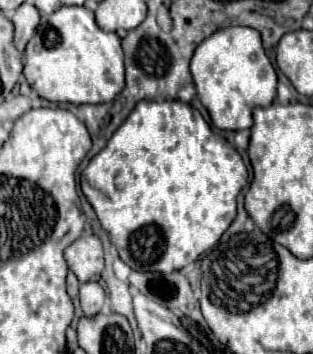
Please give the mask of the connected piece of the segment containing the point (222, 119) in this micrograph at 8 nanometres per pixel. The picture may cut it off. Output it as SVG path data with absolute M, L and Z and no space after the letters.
M231 26L203 40L193 58L191 74L201 104L207 108L213 126L219 130L243 130L253 124L251 112L255 106L267 106L277 96L277 74L271 66L259 32L253 28Z

